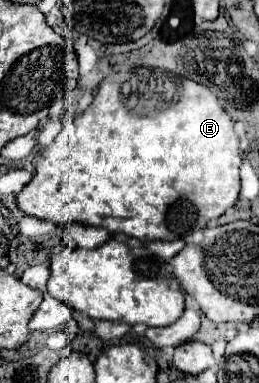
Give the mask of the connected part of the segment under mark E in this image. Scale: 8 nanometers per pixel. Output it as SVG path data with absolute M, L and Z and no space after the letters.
M137 68L137 70L129 70L129 72L117 72L113 76L107 76L101 82L95 100L83 114L73 118L73 124L75 124L75 130L69 132L67 128L63 128L63 132L59 132L55 136L55 140L45 148L43 158L37 162L33 180L17 194L17 206L23 214L35 216L39 220L47 220L53 224L63 224L63 226L79 222L85 226L105 228L109 234L125 234L125 236L137 238L141 242L151 242L151 240L185 238L193 230L205 228L209 220L219 218L227 208L235 206L235 202L237 202L239 166L241 166L243 154L239 152L239 138L233 130L233 120L227 116L227 112L223 112L223 106L219 104L217 96L209 88L203 88L201 84L195 84L193 80L183 80L179 76L171 76L157 68Z

